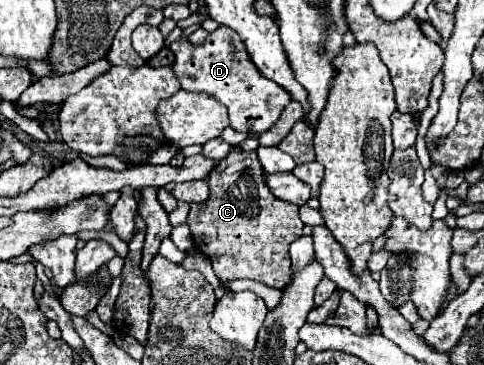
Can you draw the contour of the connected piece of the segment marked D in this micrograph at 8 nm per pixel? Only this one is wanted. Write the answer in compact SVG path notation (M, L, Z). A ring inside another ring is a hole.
M219 26L199 46L193 46L185 36L181 36L179 40L171 42L169 48L175 54L173 72L179 78L181 88L187 92L205 92L223 102L229 110L231 128L237 132L267 132L279 120L285 106L291 102L291 96L281 86L259 74L243 42L227 26Z

